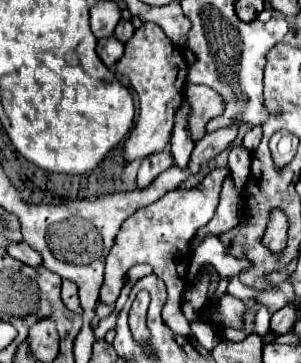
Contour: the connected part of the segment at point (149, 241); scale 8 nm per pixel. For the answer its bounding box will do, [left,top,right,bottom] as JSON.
[101,168,227,344]

